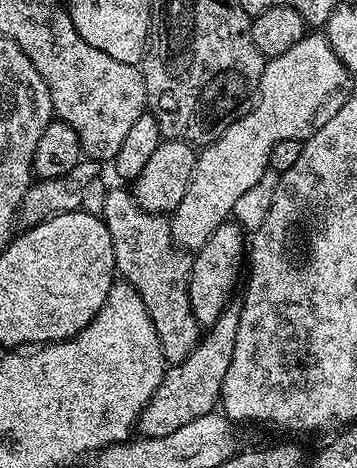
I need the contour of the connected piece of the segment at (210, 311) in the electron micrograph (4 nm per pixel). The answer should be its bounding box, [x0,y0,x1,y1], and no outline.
[189,220,245,328]

